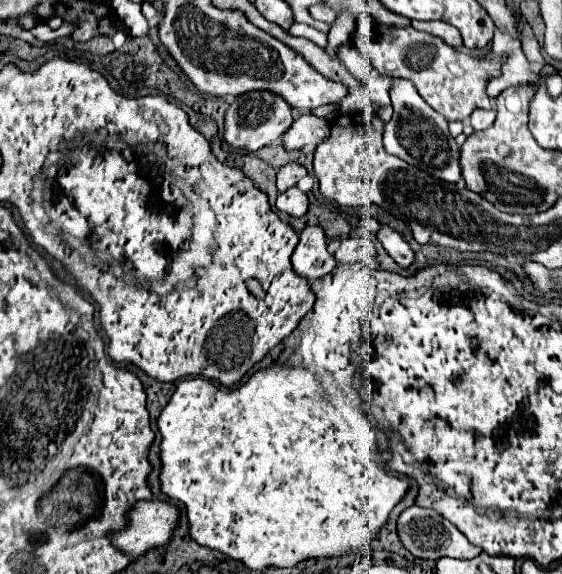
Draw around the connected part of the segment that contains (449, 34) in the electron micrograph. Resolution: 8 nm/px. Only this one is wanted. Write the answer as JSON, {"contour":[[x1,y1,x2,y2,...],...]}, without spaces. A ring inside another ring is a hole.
{"contour":[[413,21,411,25,413,25,417,31,425,31,425,33,429,33,429,35,435,35,435,37,443,39,449,47,459,47,459,45,463,45,463,43,461,43,461,33,459,33,453,25,449,25,449,23,445,23,445,21,433,21,433,23]]}

